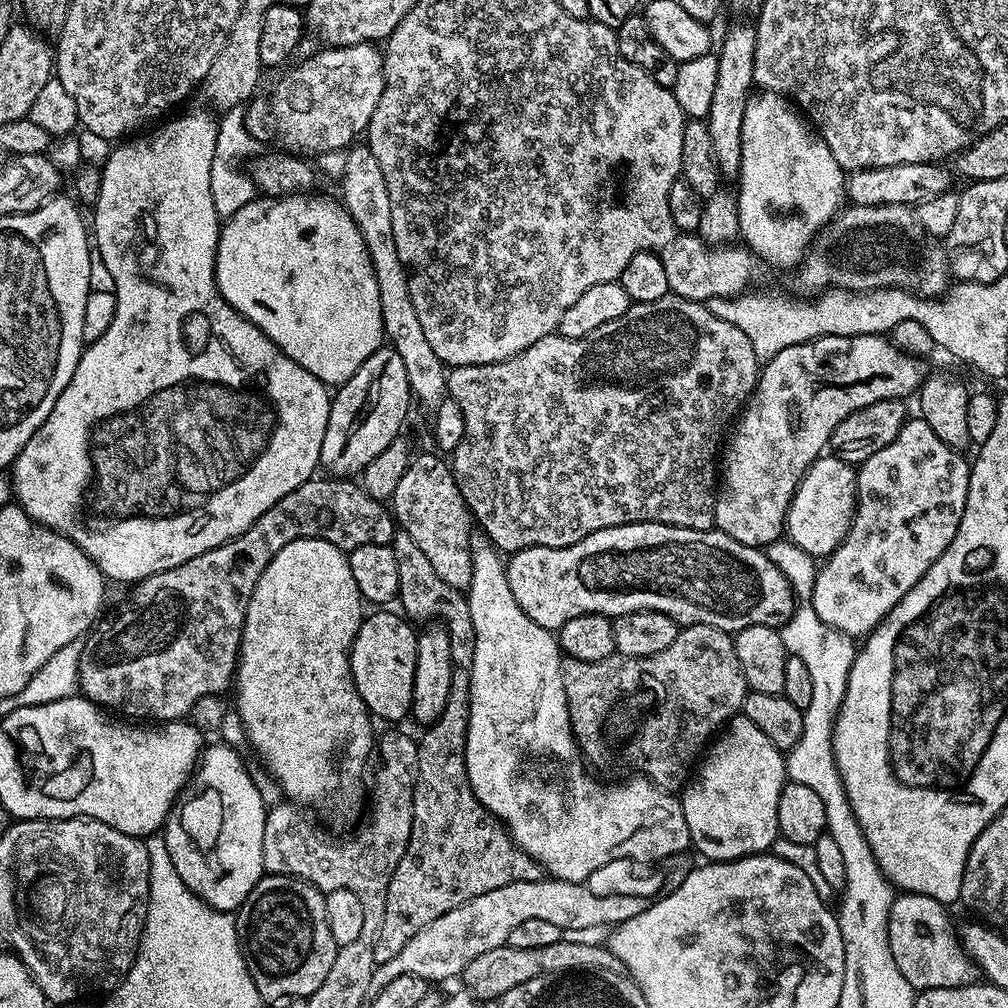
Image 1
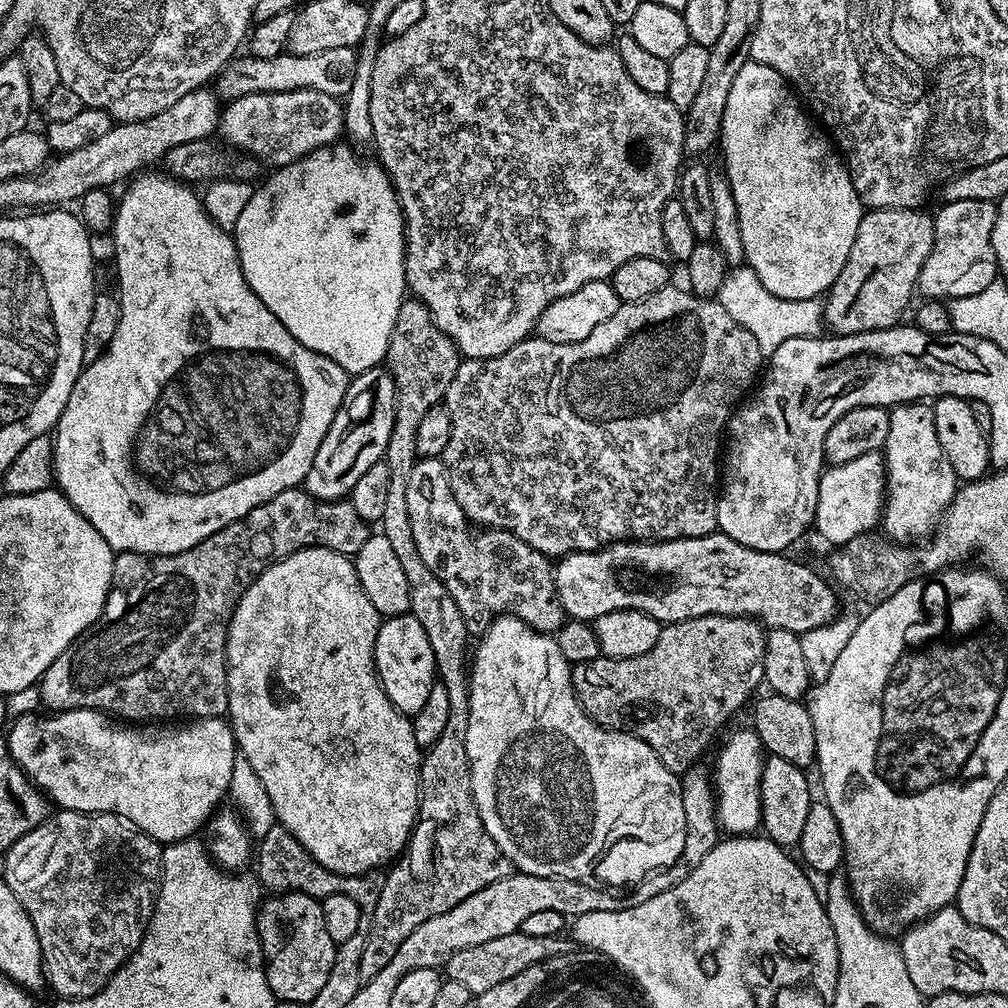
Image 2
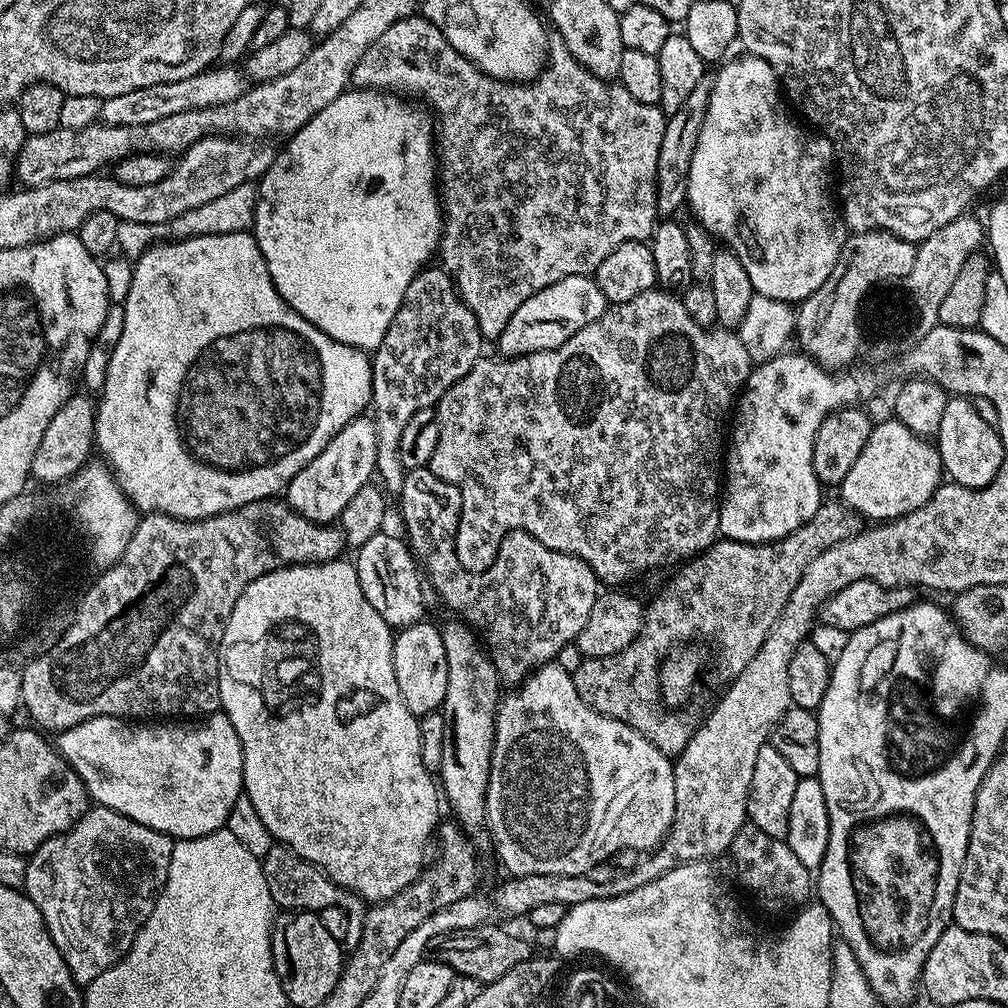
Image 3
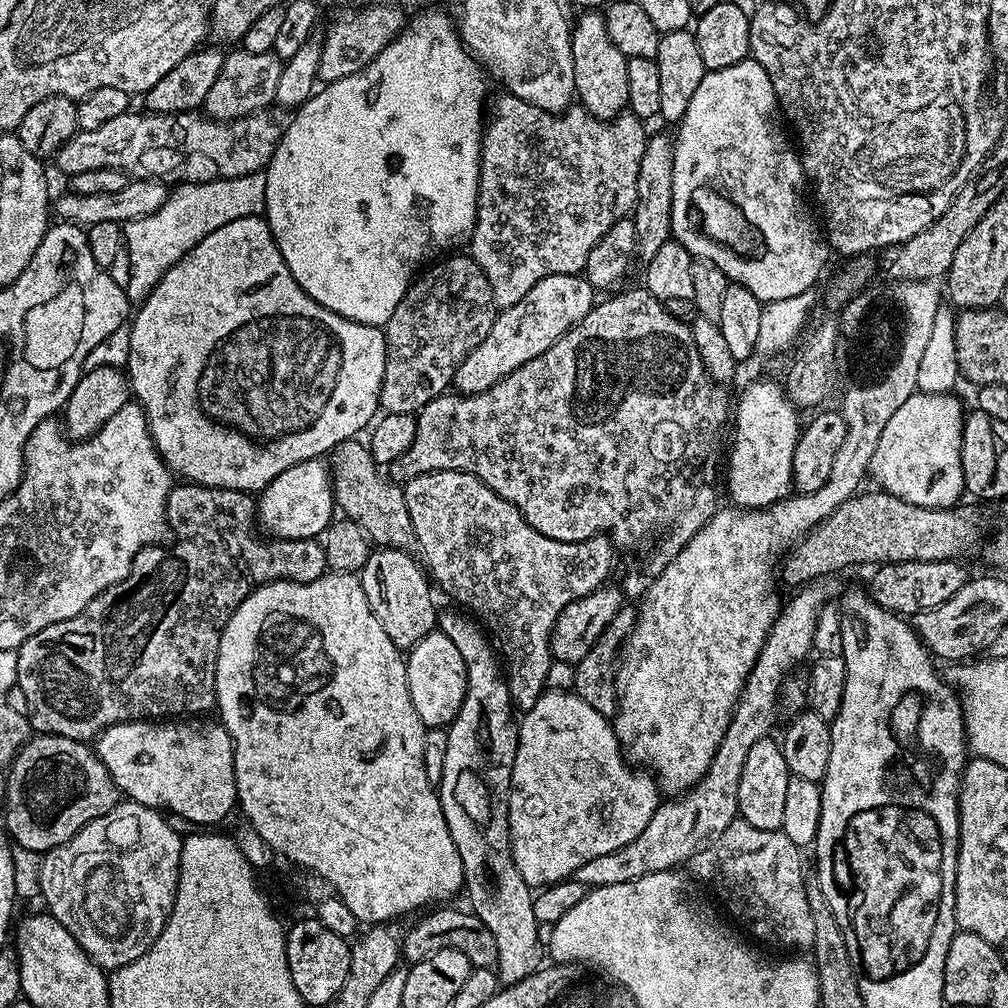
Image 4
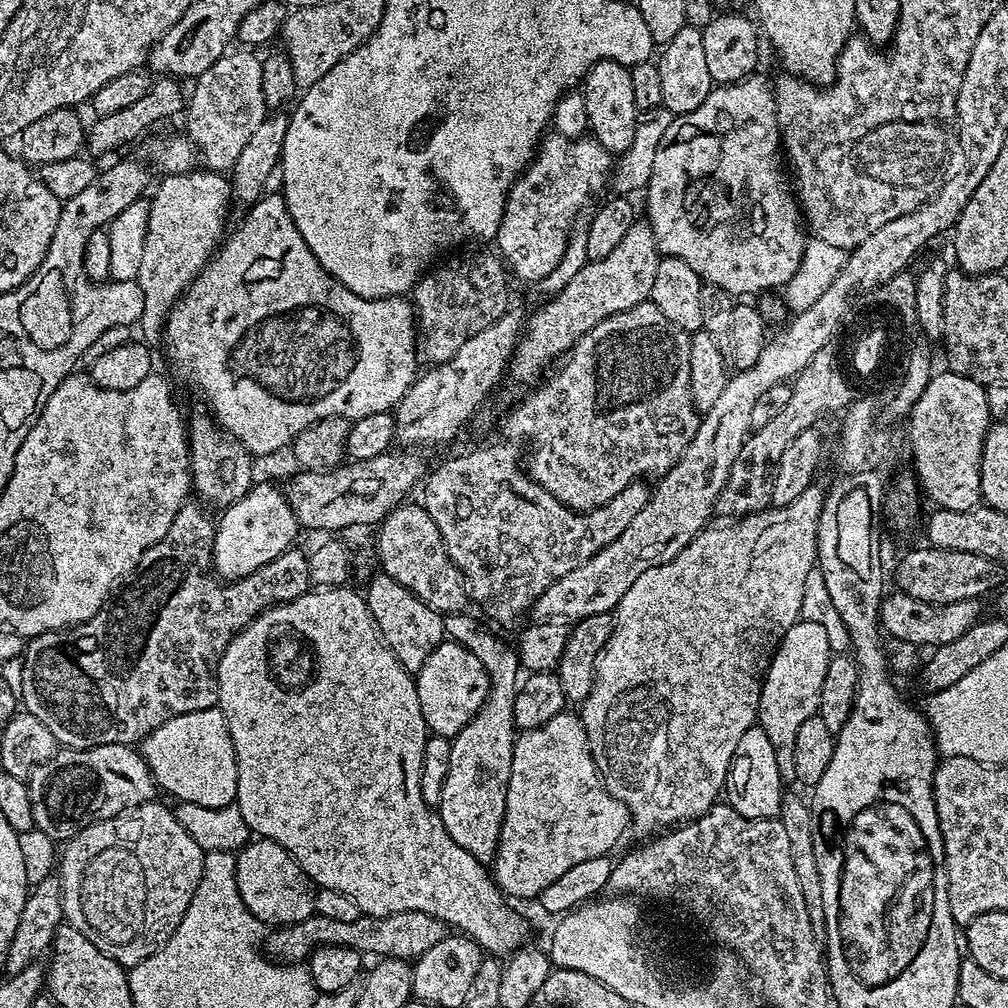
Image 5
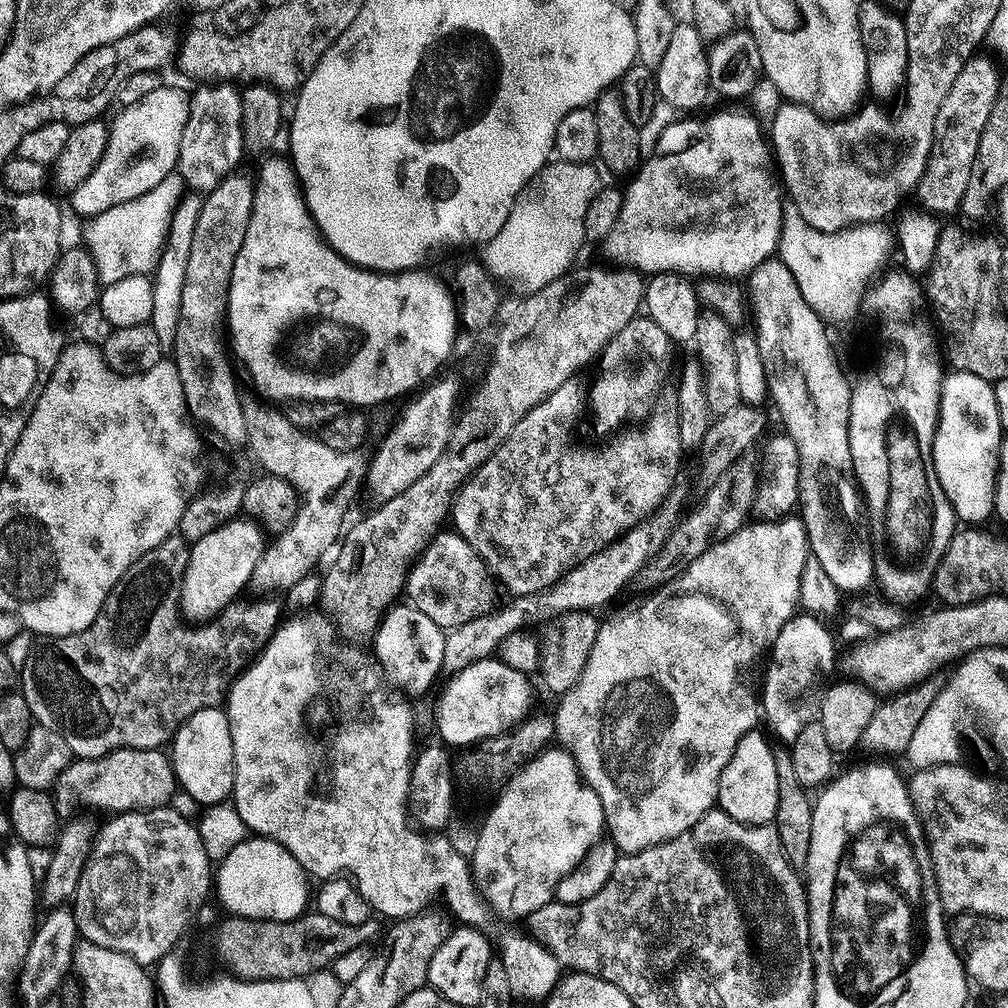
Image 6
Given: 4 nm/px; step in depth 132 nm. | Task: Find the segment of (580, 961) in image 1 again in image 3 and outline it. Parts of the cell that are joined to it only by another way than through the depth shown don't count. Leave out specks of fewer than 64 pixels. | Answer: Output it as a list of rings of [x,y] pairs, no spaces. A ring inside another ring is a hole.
[[[489,922],[470,930],[454,930],[430,938],[428,952],[431,959],[451,964],[455,975],[474,978],[481,986],[500,980],[502,974],[514,970],[518,962],[531,960],[534,949],[522,937],[515,936],[504,928],[495,928],[494,925],[495,923]]]

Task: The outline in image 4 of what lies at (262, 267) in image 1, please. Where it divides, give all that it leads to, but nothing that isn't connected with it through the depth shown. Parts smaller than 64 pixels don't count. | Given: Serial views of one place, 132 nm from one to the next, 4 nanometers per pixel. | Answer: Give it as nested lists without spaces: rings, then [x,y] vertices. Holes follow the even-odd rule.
[[[428,6],[413,16],[416,17],[413,20],[411,17],[405,23],[400,33],[384,47],[382,54],[374,58],[374,62],[354,74],[342,77],[341,80],[335,80],[333,84],[324,84],[313,92],[302,107],[295,109],[293,116],[296,117],[283,129],[280,145],[274,150],[266,169],[266,202],[263,215],[268,221],[272,237],[286,266],[290,266],[290,274],[294,274],[294,280],[302,286],[307,296],[314,298],[314,302],[326,306],[326,310],[334,310],[334,314],[350,318],[354,322],[377,326],[387,325],[398,302],[402,302],[402,298],[408,293],[417,275],[416,267],[431,254],[432,244],[436,248],[459,249],[456,248],[459,244],[467,245],[471,241],[476,225],[481,140],[486,125],[484,99],[488,96],[485,69],[464,47],[451,15],[448,17],[446,13]]]

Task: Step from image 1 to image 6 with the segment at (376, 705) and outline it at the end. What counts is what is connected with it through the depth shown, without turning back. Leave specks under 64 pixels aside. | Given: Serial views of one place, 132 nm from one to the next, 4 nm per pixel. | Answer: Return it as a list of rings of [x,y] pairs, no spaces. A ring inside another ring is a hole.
[[[499,658],[476,659],[472,663],[465,663],[459,670],[461,672],[449,682],[436,708],[440,736],[446,743],[475,746],[482,740],[503,736],[533,711],[532,684],[528,681],[531,679],[525,673],[506,666]]]

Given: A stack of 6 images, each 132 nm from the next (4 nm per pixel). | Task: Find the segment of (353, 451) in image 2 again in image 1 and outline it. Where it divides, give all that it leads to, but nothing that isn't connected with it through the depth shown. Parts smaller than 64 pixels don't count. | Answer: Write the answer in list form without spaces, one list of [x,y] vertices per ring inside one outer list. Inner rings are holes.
[[[381,346],[348,381],[339,385],[338,391],[332,396],[332,409],[330,418],[326,422],[326,438],[322,438],[322,450],[320,451],[320,468],[332,478],[352,478],[363,473],[364,467],[390,442],[394,442],[401,435],[400,427],[404,424],[404,419],[408,416],[408,403],[413,403],[410,382],[407,380],[405,363],[402,362],[401,355],[391,346]]]

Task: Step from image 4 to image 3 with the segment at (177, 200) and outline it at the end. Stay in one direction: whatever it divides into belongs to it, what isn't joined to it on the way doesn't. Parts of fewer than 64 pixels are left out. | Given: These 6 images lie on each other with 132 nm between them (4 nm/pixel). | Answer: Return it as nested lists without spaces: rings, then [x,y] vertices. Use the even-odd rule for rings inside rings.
[[[255,183],[236,186],[234,190],[219,195],[212,202],[203,203],[195,210],[186,210],[186,214],[178,214],[178,218],[174,218],[169,224],[119,221],[115,247],[118,249],[119,255],[126,256],[134,262],[161,238],[172,237],[178,240],[187,240],[190,236],[217,236],[218,234],[249,231],[252,220],[256,216],[256,189]]]

